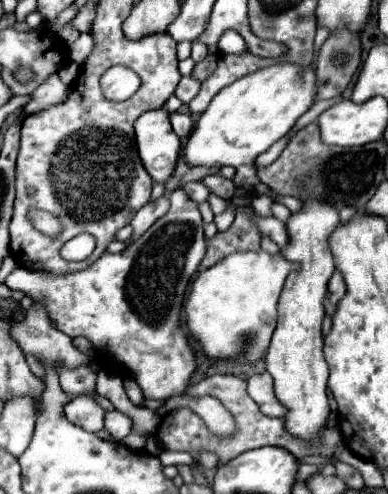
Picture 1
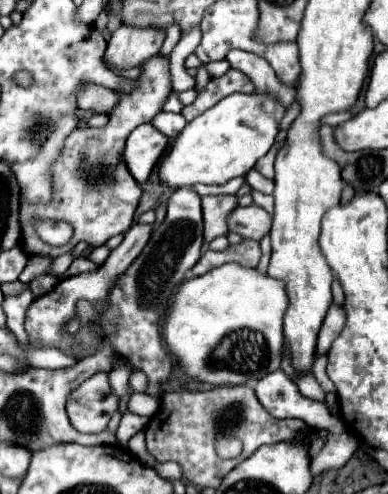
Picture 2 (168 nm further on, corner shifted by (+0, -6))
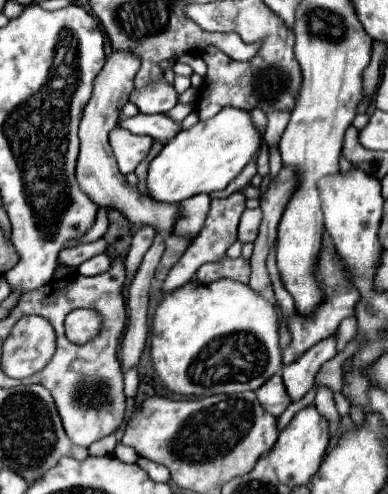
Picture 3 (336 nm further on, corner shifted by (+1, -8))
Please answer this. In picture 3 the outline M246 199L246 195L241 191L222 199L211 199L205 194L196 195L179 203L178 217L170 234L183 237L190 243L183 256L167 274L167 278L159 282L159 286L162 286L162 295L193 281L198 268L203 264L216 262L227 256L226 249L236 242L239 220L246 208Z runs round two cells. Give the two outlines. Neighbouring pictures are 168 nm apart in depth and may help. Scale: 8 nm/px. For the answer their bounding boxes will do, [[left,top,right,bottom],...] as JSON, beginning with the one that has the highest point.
[[159,191,247,295],[171,195,210,241]]

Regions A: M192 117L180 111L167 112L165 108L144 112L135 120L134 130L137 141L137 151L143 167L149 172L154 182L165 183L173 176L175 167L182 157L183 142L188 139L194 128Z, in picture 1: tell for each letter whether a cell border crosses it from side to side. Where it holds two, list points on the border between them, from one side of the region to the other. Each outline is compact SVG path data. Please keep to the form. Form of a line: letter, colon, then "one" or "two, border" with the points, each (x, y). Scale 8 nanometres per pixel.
A: two, border (170, 113), (170, 126), (182, 142)

